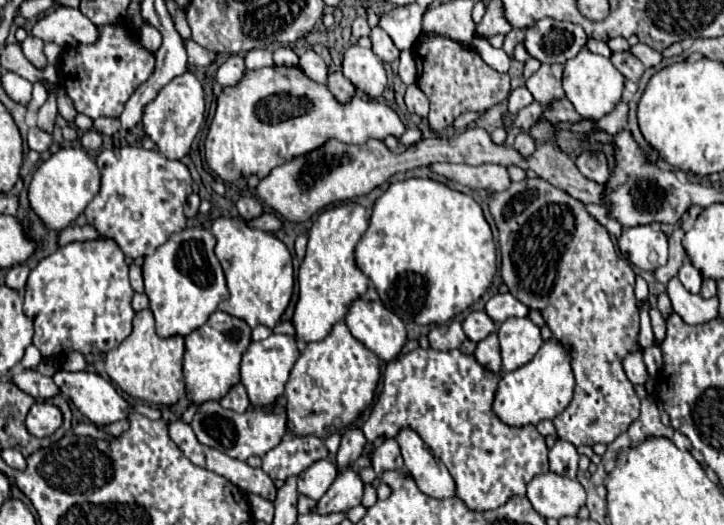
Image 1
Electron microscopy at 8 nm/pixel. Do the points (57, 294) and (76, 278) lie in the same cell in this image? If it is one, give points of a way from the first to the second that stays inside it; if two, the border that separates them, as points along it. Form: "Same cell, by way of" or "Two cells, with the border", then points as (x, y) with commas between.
Same cell, by way of (64, 289)

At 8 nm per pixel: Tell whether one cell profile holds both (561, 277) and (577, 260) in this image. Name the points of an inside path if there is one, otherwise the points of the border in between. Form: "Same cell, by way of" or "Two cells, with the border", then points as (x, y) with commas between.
Same cell, by way of (566, 266)

